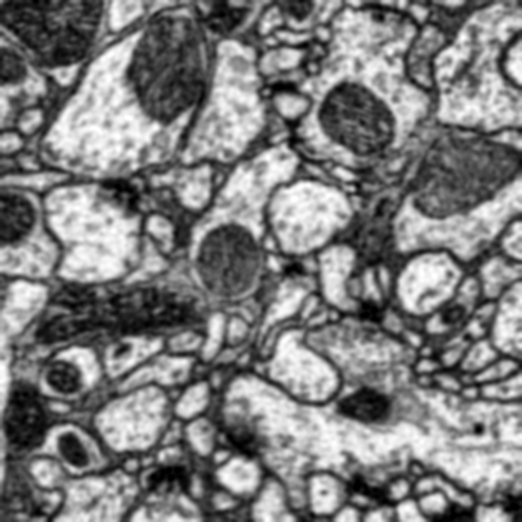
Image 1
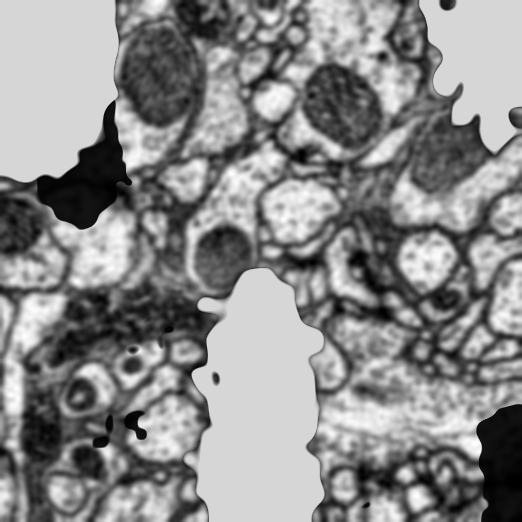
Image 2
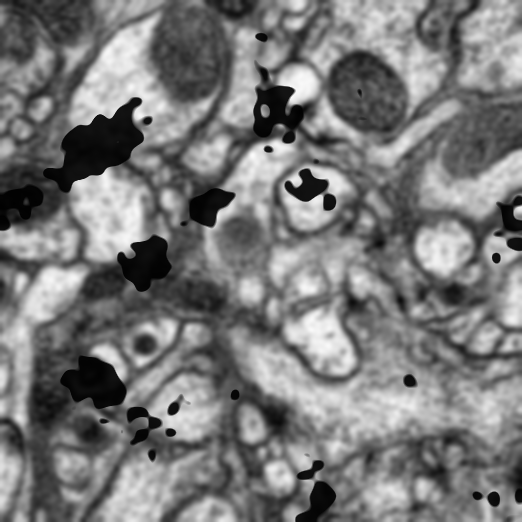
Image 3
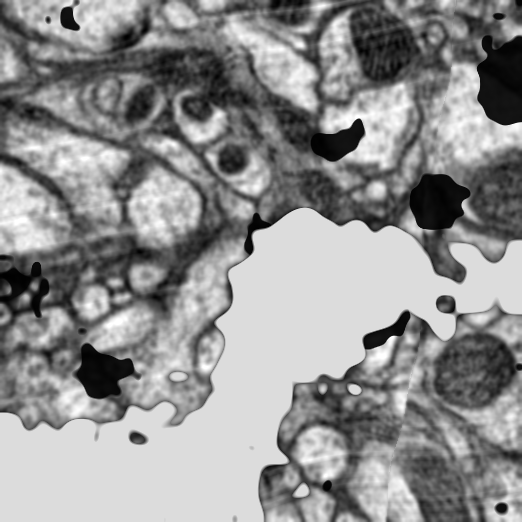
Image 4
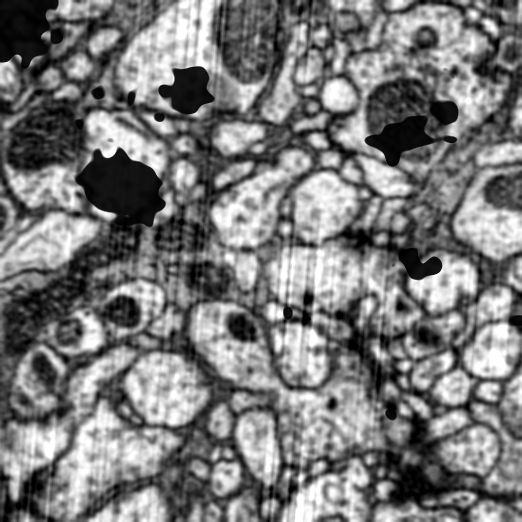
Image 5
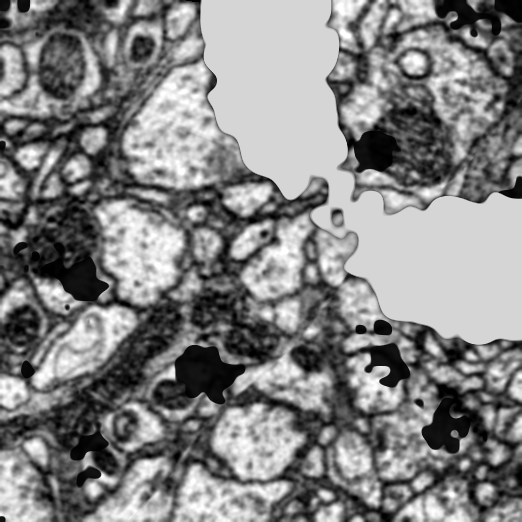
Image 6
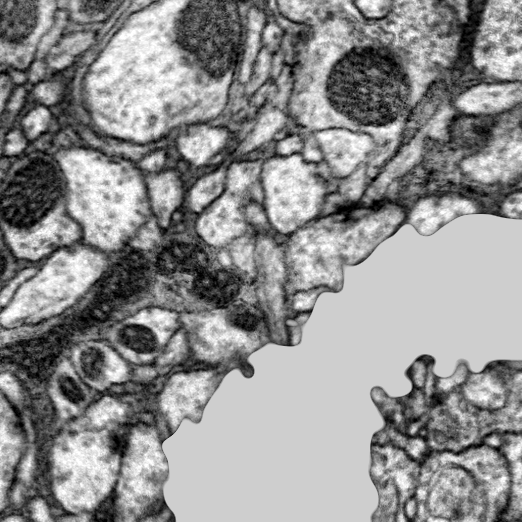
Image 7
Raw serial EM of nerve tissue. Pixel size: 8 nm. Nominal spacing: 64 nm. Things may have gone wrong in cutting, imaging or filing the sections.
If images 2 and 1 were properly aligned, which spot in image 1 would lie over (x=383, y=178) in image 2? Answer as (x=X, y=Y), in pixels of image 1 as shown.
(x=396, y=190)

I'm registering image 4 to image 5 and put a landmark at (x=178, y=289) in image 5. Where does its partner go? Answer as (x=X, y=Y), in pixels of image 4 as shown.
(x=271, y=207)

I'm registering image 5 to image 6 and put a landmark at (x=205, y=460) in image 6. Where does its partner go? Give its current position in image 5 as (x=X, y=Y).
(x=116, y=396)

